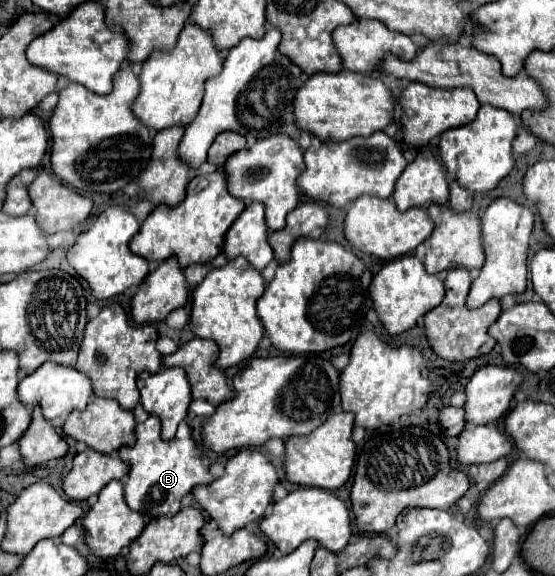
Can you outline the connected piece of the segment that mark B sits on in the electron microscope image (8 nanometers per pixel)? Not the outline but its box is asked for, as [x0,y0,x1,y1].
[118,416,214,516]

